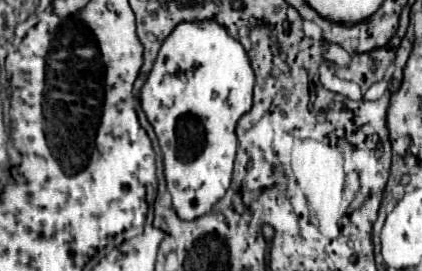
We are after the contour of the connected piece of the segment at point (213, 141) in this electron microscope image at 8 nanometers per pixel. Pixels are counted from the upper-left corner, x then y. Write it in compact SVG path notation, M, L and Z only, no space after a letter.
M183 22L163 42L157 62L149 72L147 82L141 88L141 108L153 126L163 152L167 190L173 196L173 210L181 220L195 220L211 212L211 206L221 200L231 184L233 160L237 150L235 124L251 110L255 74L249 66L249 58L241 42L229 36L217 22L205 22L203 26Z

